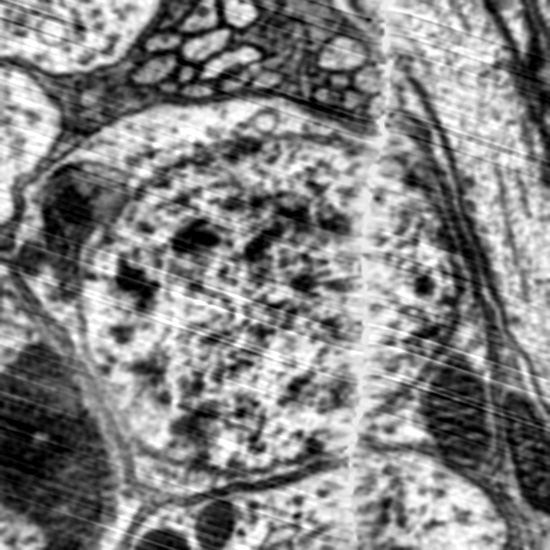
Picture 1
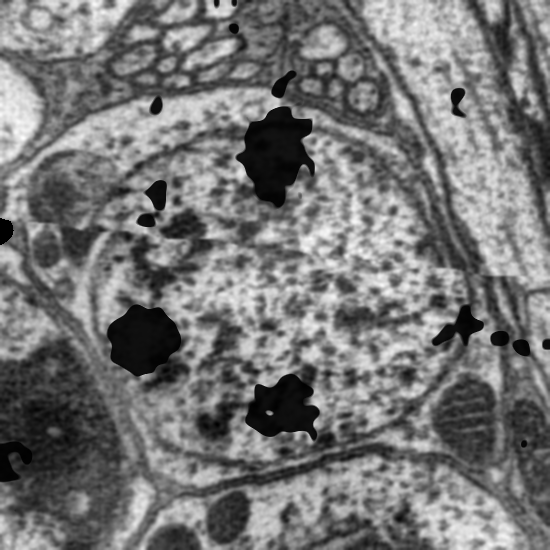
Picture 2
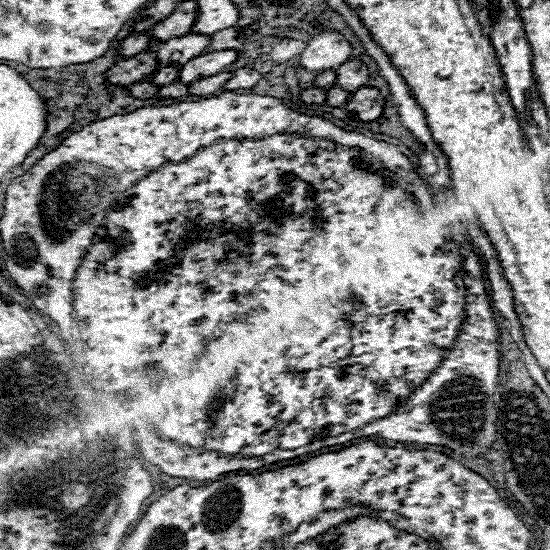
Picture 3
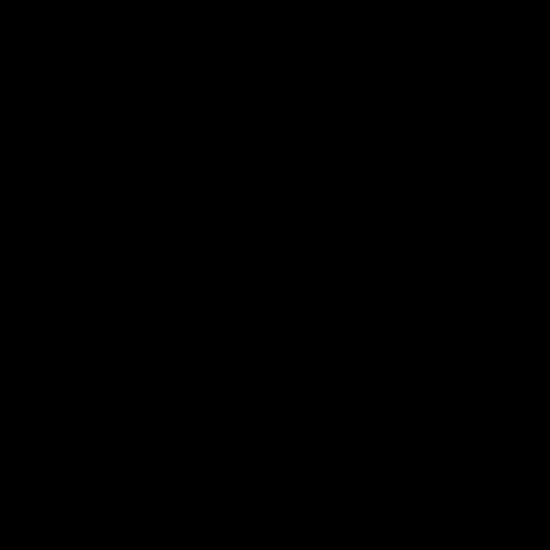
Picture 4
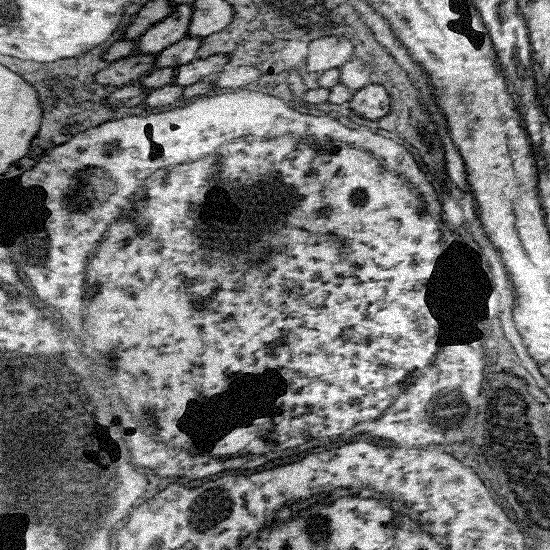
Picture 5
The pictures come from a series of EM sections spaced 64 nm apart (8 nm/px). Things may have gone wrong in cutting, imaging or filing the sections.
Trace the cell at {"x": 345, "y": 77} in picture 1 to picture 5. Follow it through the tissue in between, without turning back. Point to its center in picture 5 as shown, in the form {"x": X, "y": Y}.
{"x": 331, "y": 78}

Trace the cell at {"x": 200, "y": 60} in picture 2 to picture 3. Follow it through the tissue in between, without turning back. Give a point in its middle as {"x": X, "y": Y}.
{"x": 208, "y": 66}

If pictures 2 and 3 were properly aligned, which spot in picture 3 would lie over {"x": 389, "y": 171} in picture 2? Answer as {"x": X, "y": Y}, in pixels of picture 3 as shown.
{"x": 394, "y": 179}

